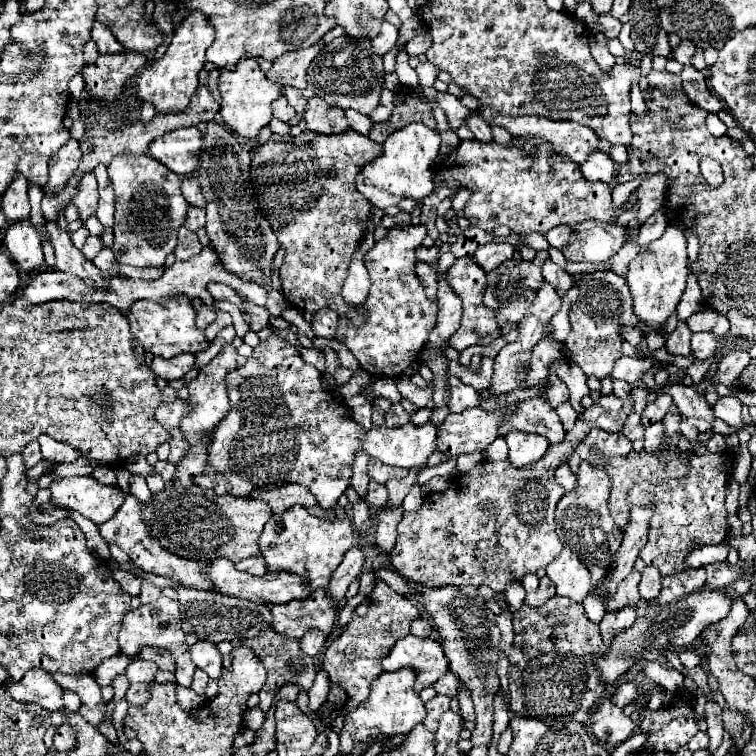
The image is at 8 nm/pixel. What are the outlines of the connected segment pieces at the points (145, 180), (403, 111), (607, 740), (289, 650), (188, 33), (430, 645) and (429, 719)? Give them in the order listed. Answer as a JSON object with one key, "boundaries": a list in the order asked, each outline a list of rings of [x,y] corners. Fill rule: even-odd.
{"boundaries":[[[[148,154],[118,156],[108,166],[108,176],[116,192],[116,222],[112,252],[118,264],[130,266],[164,266],[166,256],[174,252],[178,228],[186,220],[188,204],[180,192],[182,178],[158,164]]],[[[400,86],[398,90],[394,90],[394,96],[396,96],[396,104],[394,104],[390,120],[380,122],[380,124],[376,124],[376,122],[372,124],[372,130],[368,134],[372,140],[382,144],[392,132],[396,132],[412,122],[422,122],[432,130],[436,128],[436,120],[432,116],[430,104],[426,100],[420,100],[414,90]]],[[[602,698],[592,714],[592,734],[608,746],[618,746],[624,742],[630,734],[634,734],[634,728],[636,724],[630,716],[624,716],[622,708],[614,706],[608,698]]],[[[262,630],[254,640],[248,642],[248,646],[256,652],[256,656],[260,658],[260,662],[264,664],[266,672],[268,672],[268,678],[266,678],[266,684],[264,688],[260,690],[260,708],[264,712],[268,712],[268,708],[272,706],[272,700],[276,696],[276,692],[280,690],[282,684],[286,682],[292,682],[292,684],[298,684],[300,688],[304,690],[310,690],[310,686],[314,684],[314,678],[316,678],[316,664],[314,664],[314,658],[310,656],[304,656],[300,652],[300,646],[298,646],[298,640],[294,638],[286,638],[286,636],[278,636],[278,632],[274,630]]],[[[190,12],[178,30],[174,30],[172,42],[166,54],[154,64],[146,66],[138,76],[138,98],[140,102],[148,102],[156,108],[156,114],[178,114],[184,112],[190,104],[192,94],[198,90],[198,72],[204,66],[204,54],[214,42],[214,28],[198,16],[198,12]]],[[[406,636],[398,640],[390,656],[386,656],[382,662],[384,670],[398,670],[402,666],[416,668],[414,690],[420,692],[426,686],[432,686],[434,680],[438,680],[444,672],[448,672],[448,658],[438,640]]],[[[436,696],[436,698],[432,698],[430,702],[426,702],[426,712],[428,712],[428,716],[426,716],[426,720],[424,720],[424,726],[426,726],[432,734],[436,734],[440,716],[442,716],[448,708],[450,708],[450,696]]]]}

